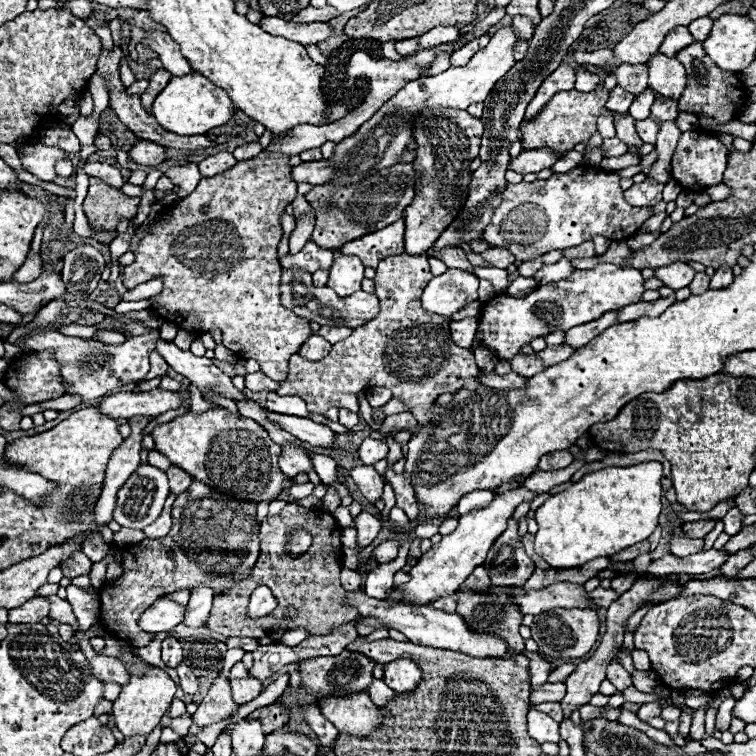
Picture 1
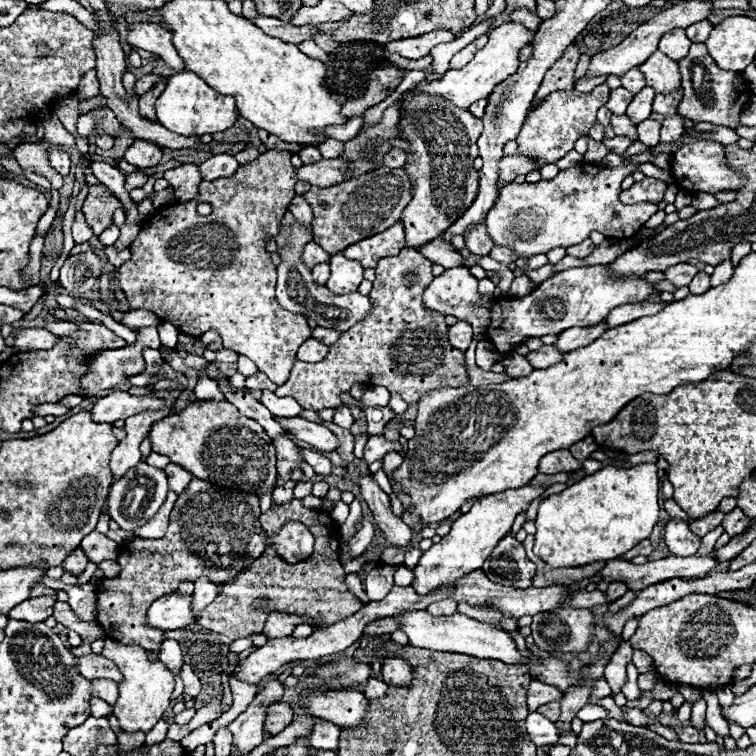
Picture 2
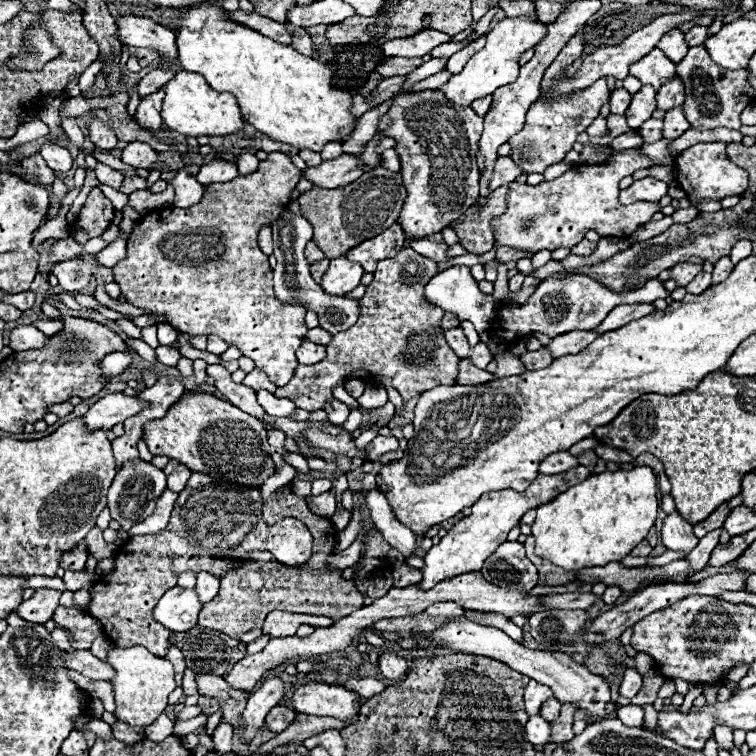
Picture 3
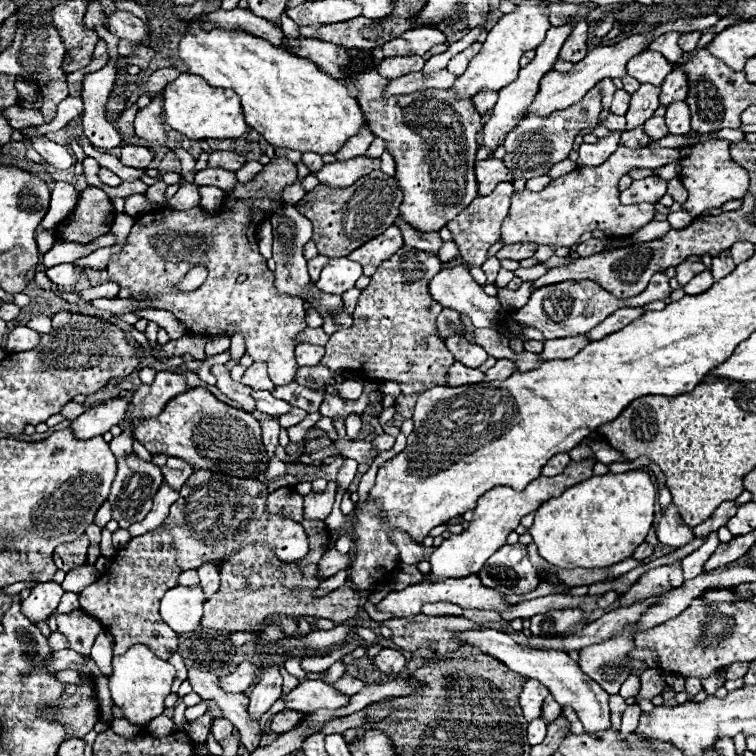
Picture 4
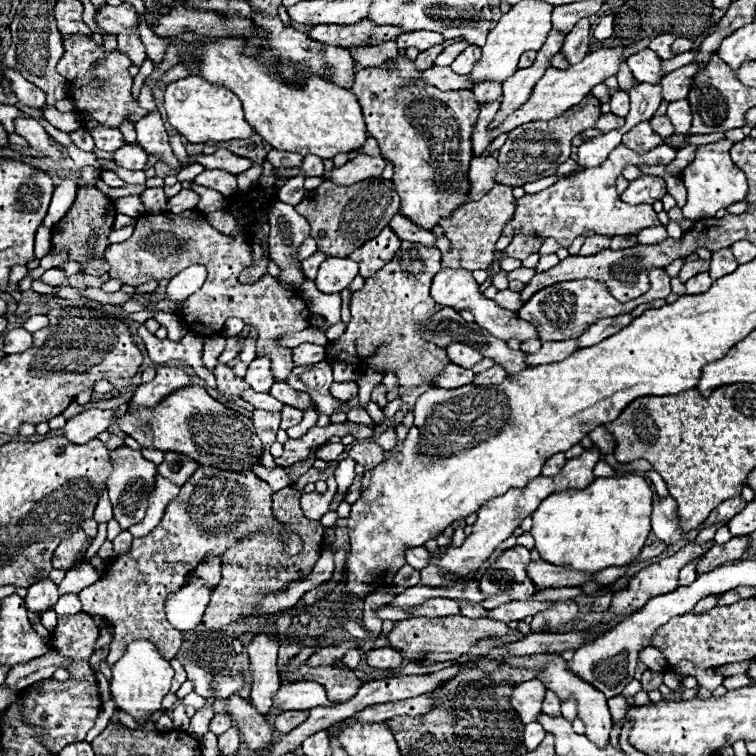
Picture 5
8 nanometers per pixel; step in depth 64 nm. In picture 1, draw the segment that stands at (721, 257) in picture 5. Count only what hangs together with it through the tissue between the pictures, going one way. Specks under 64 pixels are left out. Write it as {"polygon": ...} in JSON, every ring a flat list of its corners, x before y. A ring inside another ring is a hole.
{"polygon":[[720,266,716,272,714,272,714,276,712,276,712,280,710,280,710,288,726,288,730,282,732,282,732,278,734,278,734,274,732,274,732,268,730,266]]}

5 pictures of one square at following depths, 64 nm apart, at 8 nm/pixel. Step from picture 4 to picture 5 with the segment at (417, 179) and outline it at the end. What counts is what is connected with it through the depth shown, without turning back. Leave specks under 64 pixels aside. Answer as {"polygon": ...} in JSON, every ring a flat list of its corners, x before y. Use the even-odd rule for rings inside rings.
{"polygon":[[404,56,390,58,382,62,380,66,368,66,356,72,354,86,350,88,362,106,368,134,378,140,380,152,384,158,390,160,394,166,394,186,396,192,400,194,400,212,406,218,412,218,414,224,430,230,436,226,442,218,452,214,452,210,460,208,468,196,468,166,472,160,472,126,478,118,478,108,480,104,476,102,476,96,470,90,452,90,452,92,442,92,436,86,428,86,420,78,422,70,414,66,412,60],[388,62,394,62,394,68,388,70]]}

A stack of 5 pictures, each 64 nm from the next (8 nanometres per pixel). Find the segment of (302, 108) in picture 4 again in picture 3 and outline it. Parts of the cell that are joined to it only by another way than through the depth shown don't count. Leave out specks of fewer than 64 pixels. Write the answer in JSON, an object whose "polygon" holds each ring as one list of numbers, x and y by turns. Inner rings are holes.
{"polygon":[[202,6,182,12,176,46,182,70,202,74,218,92,232,92,238,98,244,120,274,142,292,144,298,150,308,148,322,152,328,142,342,142,342,136,350,134,358,122,358,118,350,112,352,94,332,84,332,70,326,64,298,54,292,46,278,44,252,28,230,22,224,10,218,6]]}

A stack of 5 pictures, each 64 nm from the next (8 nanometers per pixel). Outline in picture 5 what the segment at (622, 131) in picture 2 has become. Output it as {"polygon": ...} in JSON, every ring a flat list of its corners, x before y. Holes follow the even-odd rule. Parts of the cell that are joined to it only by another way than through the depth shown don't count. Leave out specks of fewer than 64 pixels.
{"polygon":[[612,112,608,114,602,114,602,118,596,122,596,130,600,132,610,132,610,130,616,130,624,124,624,118,616,118]]}

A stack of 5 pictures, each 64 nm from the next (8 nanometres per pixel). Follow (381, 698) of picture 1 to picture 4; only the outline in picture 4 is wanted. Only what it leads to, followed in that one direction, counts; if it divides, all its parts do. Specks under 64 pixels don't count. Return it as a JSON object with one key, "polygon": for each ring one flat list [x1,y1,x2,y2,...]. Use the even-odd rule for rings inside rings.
{"polygon":[[344,674,340,680,336,680,336,682,332,684,332,688,338,690,340,694,344,694,344,696,354,696,354,694,358,694,364,686,366,686,366,684,364,684,362,680,358,680,358,678,350,676,350,674]]}

